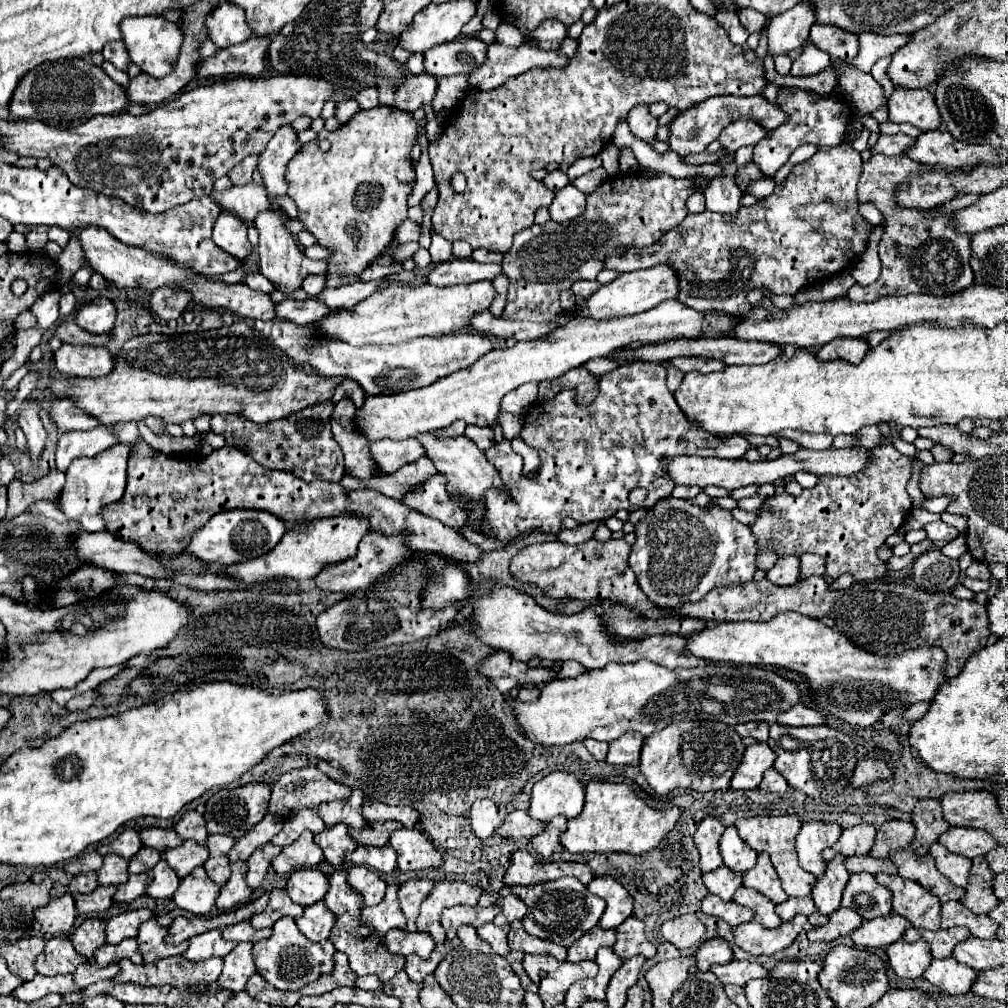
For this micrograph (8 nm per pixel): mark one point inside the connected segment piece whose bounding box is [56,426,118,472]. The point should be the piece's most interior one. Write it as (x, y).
(71, 445)

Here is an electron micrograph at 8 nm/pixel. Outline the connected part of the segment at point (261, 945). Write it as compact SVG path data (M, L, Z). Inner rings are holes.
M284 916L272 926L272 936L268 940L254 944L254 964L256 970L278 990L300 990L310 982L318 980L320 976L334 970L334 954L336 948L330 940L324 942L310 942L300 934L294 918Z

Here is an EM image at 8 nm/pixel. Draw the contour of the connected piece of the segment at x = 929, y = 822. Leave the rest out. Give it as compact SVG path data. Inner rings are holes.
M924 798L916 804L916 808L912 810L912 824L916 826L916 836L910 842L910 850L918 856L928 854L930 844L934 844L938 836L950 828L950 824L942 816L940 802L932 798Z

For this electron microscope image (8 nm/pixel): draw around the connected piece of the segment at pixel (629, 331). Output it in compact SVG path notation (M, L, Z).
M676 300L662 302L652 310L628 318L614 318L608 322L592 322L592 320L576 320L568 322L568 326L556 328L544 338L536 338L532 342L520 342L512 348L498 348L486 358L480 358L476 366L468 370L458 370L444 378L444 382L436 382L436 386L426 386L420 390L398 392L390 396L368 396L364 406L356 410L354 428L368 440L404 440L414 438L422 432L432 432L450 426L456 420L464 420L472 426L490 426L498 418L500 400L504 394L516 390L526 382L544 382L554 380L566 374L572 368L582 366L590 358L608 356L612 350L620 346L628 346L632 342L642 344L658 344L674 338L716 338L716 330L724 330L728 326L728 314L700 314L688 306L682 306Z

